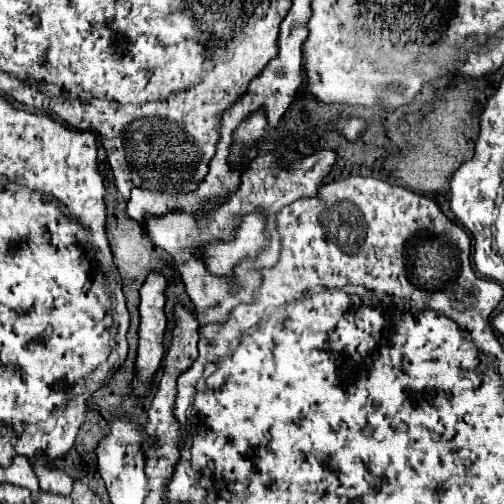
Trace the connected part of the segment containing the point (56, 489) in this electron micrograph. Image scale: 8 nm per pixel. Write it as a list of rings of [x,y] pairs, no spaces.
[[[37,459],[35,461],[35,473],[39,477],[39,485],[41,485],[41,491],[47,491],[47,493],[55,493],[55,495],[69,495],[71,489],[73,489],[73,479],[59,471],[59,469],[53,469],[49,467],[45,461]]]

